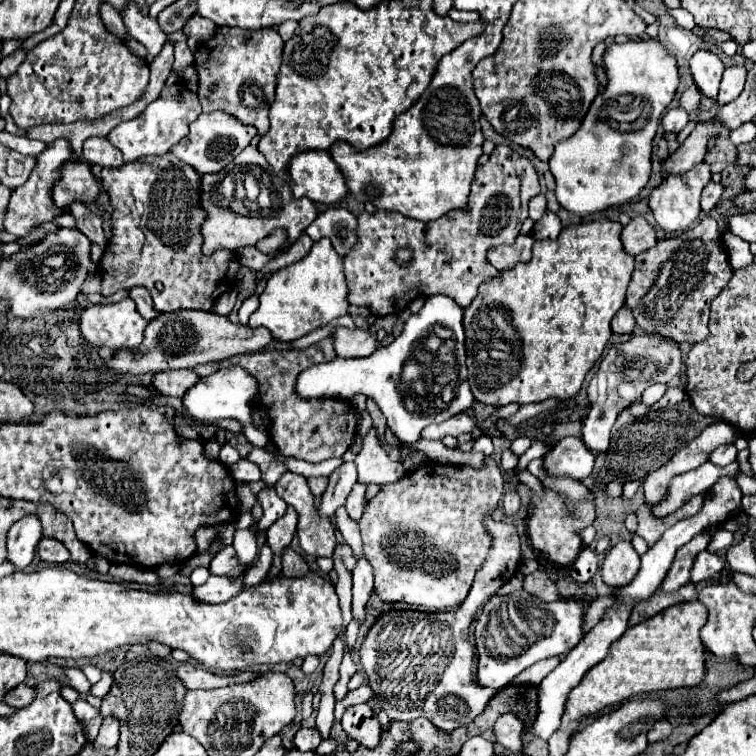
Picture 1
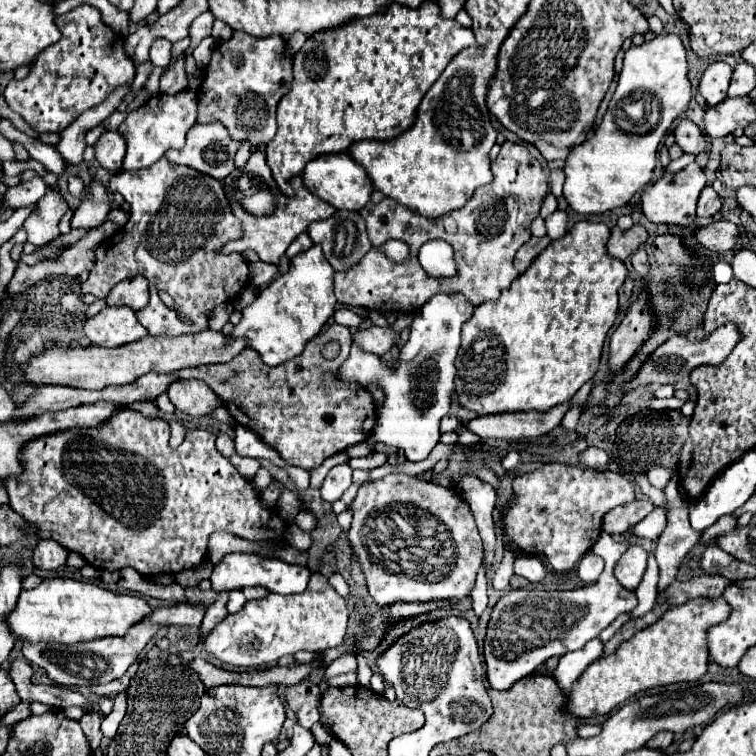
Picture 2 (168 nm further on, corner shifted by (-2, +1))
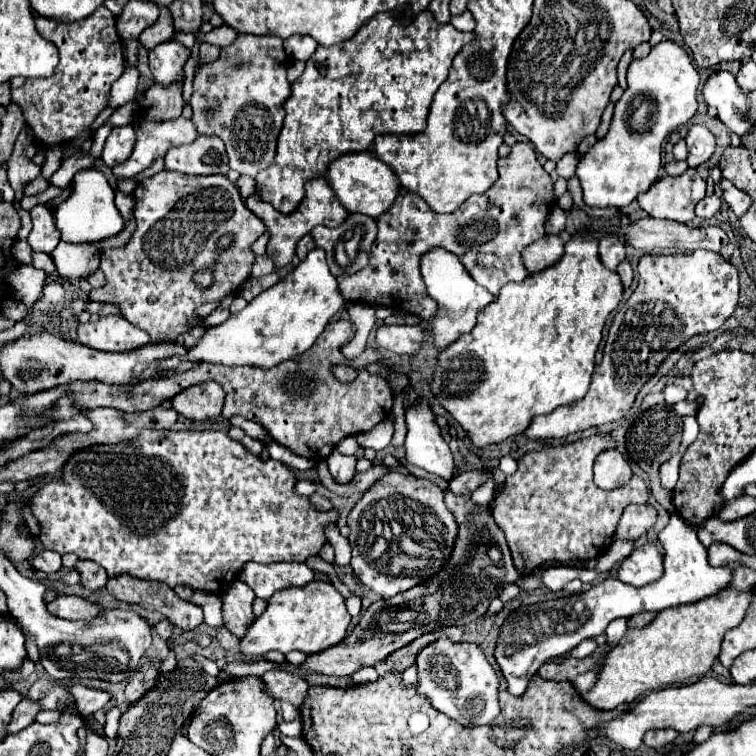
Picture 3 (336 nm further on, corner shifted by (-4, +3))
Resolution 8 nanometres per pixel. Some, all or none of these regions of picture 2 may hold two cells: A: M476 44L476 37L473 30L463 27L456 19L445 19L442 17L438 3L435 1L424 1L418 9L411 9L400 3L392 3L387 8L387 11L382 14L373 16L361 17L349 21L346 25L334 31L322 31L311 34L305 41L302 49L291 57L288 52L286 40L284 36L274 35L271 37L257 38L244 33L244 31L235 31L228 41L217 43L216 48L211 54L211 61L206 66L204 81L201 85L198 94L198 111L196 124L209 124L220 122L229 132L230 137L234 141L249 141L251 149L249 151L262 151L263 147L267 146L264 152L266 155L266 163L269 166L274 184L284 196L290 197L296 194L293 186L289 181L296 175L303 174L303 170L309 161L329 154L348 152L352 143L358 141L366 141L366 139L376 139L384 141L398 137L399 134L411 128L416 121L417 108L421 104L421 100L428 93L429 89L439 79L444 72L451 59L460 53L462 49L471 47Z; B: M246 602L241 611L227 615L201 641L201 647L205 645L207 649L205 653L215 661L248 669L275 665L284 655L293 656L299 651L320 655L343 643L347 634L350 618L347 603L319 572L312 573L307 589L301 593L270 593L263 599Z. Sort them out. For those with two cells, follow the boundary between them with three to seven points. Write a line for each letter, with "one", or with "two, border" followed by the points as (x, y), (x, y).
A: two, border (293, 57), (290, 88), (278, 101), (275, 109), (277, 127), (274, 137), (267, 145)
B: one

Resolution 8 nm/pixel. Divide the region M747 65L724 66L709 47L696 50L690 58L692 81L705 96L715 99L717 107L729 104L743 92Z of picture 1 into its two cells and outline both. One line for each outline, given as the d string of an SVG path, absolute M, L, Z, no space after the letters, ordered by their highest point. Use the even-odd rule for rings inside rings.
M709 47L696 50L693 57L690 58L692 81L702 94L711 99L717 99L725 69L726 66L721 62L719 55L710 51Z
M747 65L726 67L724 74L722 74L715 106L720 107L729 104L741 95L746 82L747 71Z

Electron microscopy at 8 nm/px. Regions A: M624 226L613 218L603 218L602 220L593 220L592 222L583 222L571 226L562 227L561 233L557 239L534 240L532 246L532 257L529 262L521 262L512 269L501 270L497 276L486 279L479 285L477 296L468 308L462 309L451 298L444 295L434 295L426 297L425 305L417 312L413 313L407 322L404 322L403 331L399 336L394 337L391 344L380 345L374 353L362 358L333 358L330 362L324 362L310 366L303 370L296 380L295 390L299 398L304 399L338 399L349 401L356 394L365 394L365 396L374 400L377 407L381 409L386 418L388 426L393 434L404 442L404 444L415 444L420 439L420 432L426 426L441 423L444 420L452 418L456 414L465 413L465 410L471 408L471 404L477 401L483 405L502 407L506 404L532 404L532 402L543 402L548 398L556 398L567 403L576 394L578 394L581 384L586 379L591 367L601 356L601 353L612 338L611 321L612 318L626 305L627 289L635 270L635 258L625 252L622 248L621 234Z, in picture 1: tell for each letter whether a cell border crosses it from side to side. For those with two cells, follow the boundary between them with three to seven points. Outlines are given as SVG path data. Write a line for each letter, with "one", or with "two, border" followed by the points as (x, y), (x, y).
A: two, border (463, 309), (461, 323), (465, 337), (465, 362), (468, 370), (470, 391), (476, 400)

